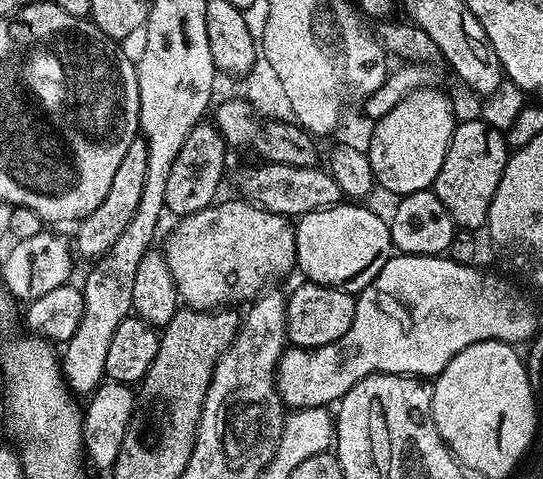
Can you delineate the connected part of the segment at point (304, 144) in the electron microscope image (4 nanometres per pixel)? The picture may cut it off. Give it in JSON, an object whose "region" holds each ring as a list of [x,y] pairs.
{"region":[[[244,98],[224,100],[220,105],[218,104],[214,108],[214,116],[216,112],[214,123],[216,131],[220,133],[221,140],[229,149],[235,150],[237,148],[240,152],[253,152],[254,155],[261,156],[259,158],[261,161],[270,164],[311,168],[317,163],[317,141],[312,133],[304,131],[299,124],[261,116]]]}

